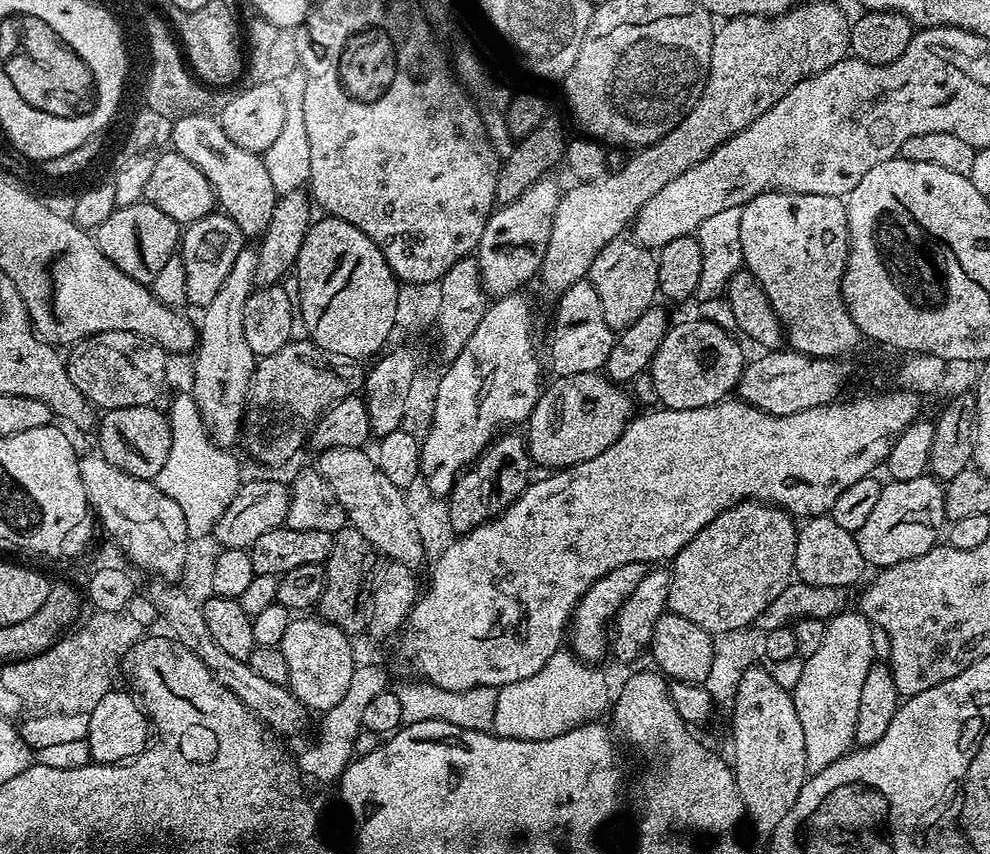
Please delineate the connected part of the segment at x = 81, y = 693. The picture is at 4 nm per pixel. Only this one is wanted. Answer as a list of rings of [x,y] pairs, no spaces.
[[[93,611],[91,615],[88,621],[85,619],[75,630],[61,636],[45,652],[5,667],[8,669],[4,672],[4,684],[22,703],[29,704],[32,708],[40,708],[36,710],[44,714],[87,714],[94,710],[94,706],[98,706],[98,702],[102,702],[107,692],[113,691],[112,679],[119,668],[121,671],[128,652],[142,639],[142,629],[138,622],[134,622],[134,618],[128,616],[127,611]]]

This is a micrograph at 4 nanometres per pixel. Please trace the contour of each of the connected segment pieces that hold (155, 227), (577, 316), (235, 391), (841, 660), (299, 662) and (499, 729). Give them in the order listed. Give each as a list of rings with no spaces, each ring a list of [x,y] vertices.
[[[139,202],[124,207],[117,207],[99,228],[95,229],[96,244],[130,278],[140,284],[151,285],[154,278],[162,271],[162,266],[170,262],[170,258],[177,255],[178,245],[182,240],[182,228],[170,214],[162,214],[154,205]]]
[[[587,278],[574,282],[566,291],[559,293],[556,304],[556,317],[552,320],[552,345],[548,356],[552,359],[553,373],[556,376],[573,376],[587,372],[600,372],[610,356],[614,341],[612,328],[606,326],[602,314],[602,302]]]
[[[245,246],[238,250],[226,282],[218,286],[218,294],[203,305],[204,317],[198,320],[198,347],[194,352],[194,382],[190,394],[200,411],[205,430],[213,444],[220,448],[231,449],[232,443],[242,436],[244,410],[248,407],[248,388],[256,369],[258,357],[246,346],[246,330],[242,318],[246,302],[256,291],[258,274],[258,251],[255,247]]]
[[[845,610],[832,617],[824,625],[822,646],[814,650],[814,654],[803,657],[802,674],[798,678],[798,686],[790,691],[794,710],[798,710],[798,718],[802,721],[802,735],[806,741],[806,766],[809,773],[826,770],[838,758],[842,758],[856,744],[854,730],[858,726],[858,702],[862,698],[862,685],[866,674],[870,674],[870,666],[874,663],[871,648],[871,630],[874,627],[859,610]]]
[[[312,614],[301,615],[290,622],[279,650],[290,670],[287,687],[291,688],[305,709],[312,711],[313,708],[317,714],[323,714],[345,697],[358,665],[358,660],[352,657],[352,644],[348,640],[351,640],[349,633]]]
[[[571,651],[556,652],[538,674],[499,689],[491,731],[502,738],[546,740],[600,718],[609,711],[610,692],[608,696],[608,684],[596,668]]]

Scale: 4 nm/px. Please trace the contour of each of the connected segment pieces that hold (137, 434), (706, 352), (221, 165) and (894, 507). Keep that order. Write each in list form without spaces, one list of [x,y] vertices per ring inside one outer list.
[[[150,404],[107,409],[98,420],[99,455],[134,478],[155,481],[162,466],[166,466],[172,445],[172,427],[167,415],[158,409]]]
[[[701,318],[685,324],[673,323],[653,356],[650,375],[654,378],[654,390],[658,390],[660,404],[681,412],[698,410],[719,404],[737,391],[744,374],[746,359],[740,344],[729,329]]]
[[[199,115],[182,117],[172,126],[171,147],[182,158],[187,158],[206,174],[212,192],[216,196],[219,211],[238,226],[245,238],[263,237],[266,226],[270,226],[270,218],[274,218],[274,206],[278,193],[274,190],[274,182],[270,182],[270,174],[266,171],[263,155],[256,155],[226,136],[223,126],[215,115]]]
[[[925,474],[909,481],[885,483],[870,519],[854,535],[865,565],[873,564],[873,569],[879,570],[926,554],[941,543],[945,528],[944,484]]]

